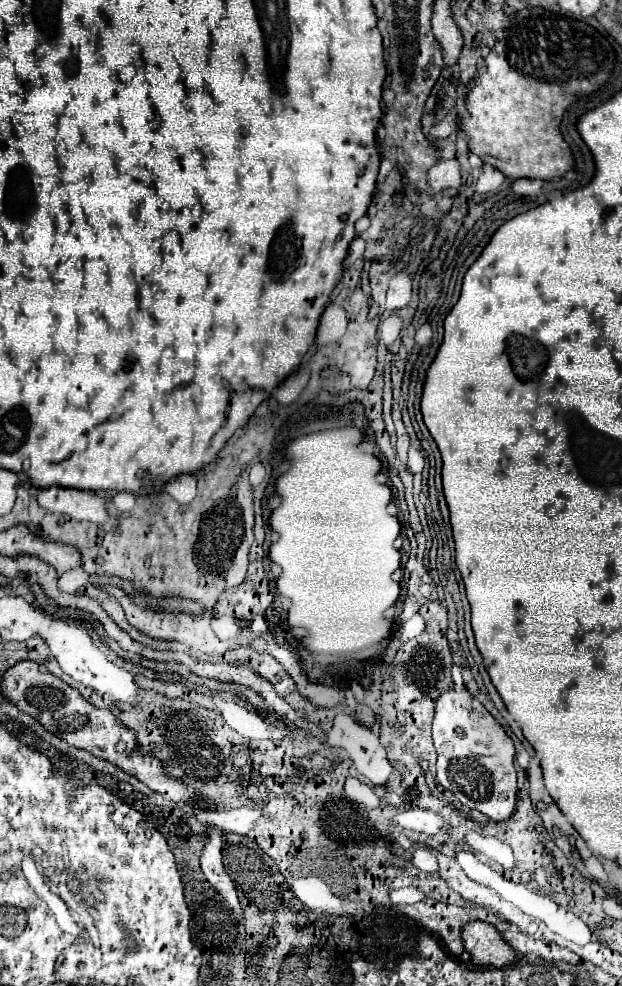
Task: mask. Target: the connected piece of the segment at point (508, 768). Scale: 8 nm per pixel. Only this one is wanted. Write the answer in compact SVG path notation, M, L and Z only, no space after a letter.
M448 688L438 696L432 738L438 752L438 782L468 808L480 810L494 822L508 820L516 806L514 744L466 688Z

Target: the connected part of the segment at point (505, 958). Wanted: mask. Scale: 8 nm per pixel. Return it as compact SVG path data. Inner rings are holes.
M486 922L464 926L464 946L474 964L506 966L516 958L516 952L500 938L498 930Z

